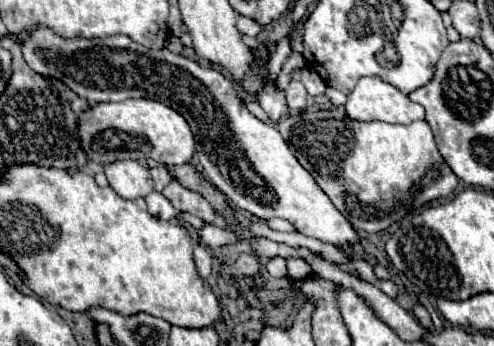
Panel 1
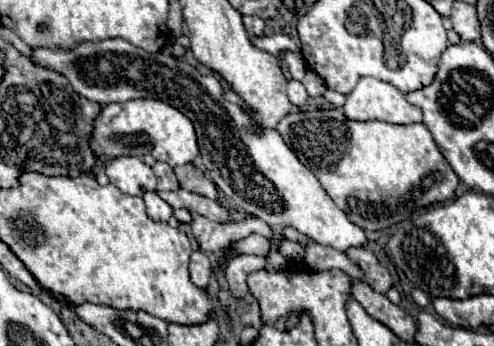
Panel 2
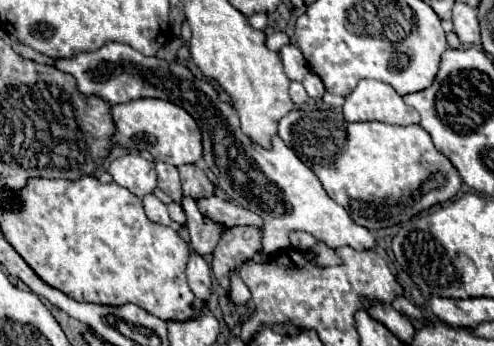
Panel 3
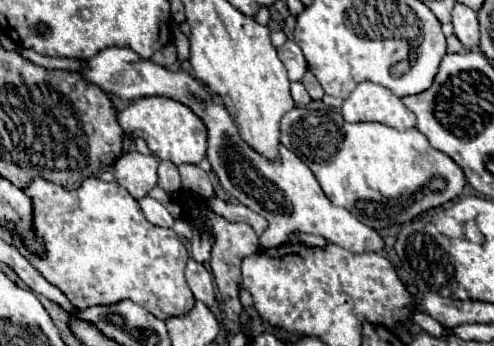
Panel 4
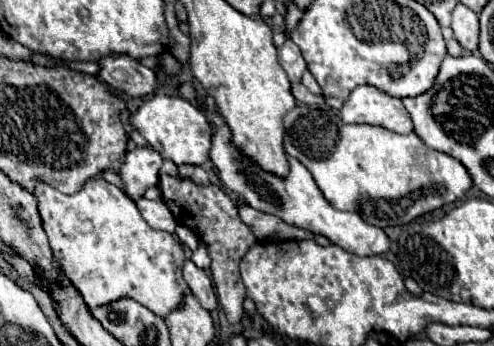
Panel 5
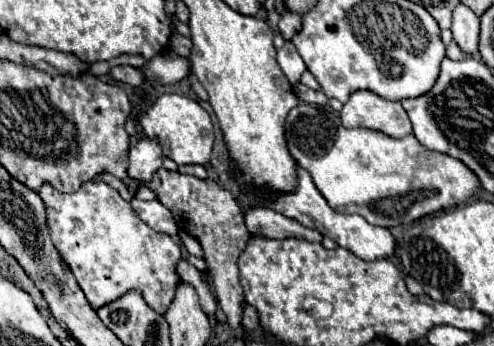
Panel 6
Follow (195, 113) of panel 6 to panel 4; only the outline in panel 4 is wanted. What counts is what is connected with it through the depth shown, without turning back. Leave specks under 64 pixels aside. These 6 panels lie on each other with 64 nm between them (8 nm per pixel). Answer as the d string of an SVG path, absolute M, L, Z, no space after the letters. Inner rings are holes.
M166 96L140 98L124 112L120 112L118 120L124 132L130 132L132 138L138 136L144 138L150 146L150 152L160 160L170 160L176 166L180 166L180 164L200 164L200 160L206 156L208 130L204 122L182 102L176 102Z

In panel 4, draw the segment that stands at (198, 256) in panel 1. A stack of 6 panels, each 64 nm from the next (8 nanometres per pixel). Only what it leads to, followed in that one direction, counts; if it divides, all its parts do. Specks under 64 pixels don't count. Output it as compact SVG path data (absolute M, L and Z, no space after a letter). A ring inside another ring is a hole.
M190 258L186 264L186 282L196 300L204 302L206 306L214 304L214 300L216 300L214 282L212 282L212 274L206 270L204 264L198 264Z

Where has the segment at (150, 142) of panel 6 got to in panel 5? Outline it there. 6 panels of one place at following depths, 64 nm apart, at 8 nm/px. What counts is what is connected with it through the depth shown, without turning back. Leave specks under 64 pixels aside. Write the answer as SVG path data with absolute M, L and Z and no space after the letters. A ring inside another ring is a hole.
M146 146L130 150L120 168L120 178L126 184L126 194L132 200L138 200L146 188L156 186L160 166L162 156L154 148Z

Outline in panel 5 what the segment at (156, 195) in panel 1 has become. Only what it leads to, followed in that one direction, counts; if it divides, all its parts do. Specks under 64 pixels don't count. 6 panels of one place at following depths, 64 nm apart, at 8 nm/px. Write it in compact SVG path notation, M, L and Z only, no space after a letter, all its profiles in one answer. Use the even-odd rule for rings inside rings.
M138 198L136 206L142 214L142 218L154 228L154 230L164 230L174 234L176 228L176 220L170 214L168 206L162 200L146 200L146 198Z

